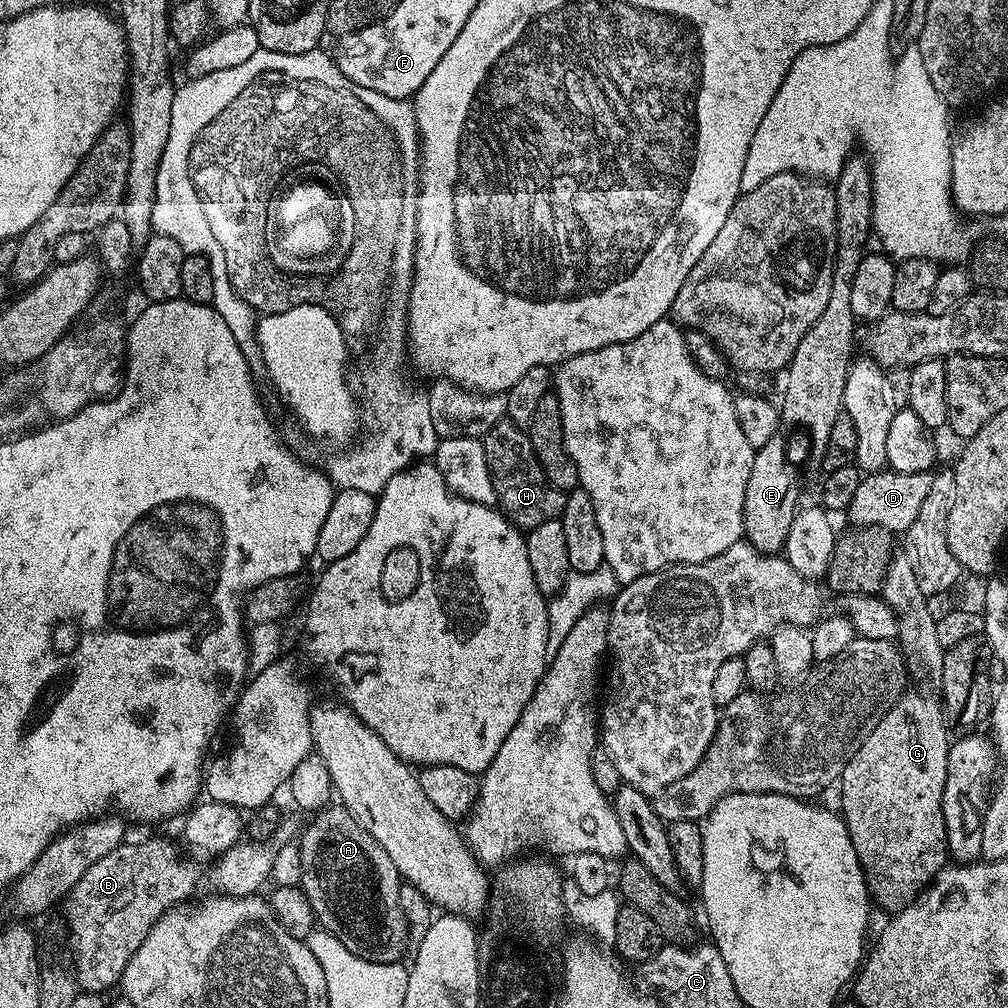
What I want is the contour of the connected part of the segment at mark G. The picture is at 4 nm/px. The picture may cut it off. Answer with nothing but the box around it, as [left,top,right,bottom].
[838,691,950,914]

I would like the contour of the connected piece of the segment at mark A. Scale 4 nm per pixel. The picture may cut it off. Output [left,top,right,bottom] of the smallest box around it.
[299,806,410,964]

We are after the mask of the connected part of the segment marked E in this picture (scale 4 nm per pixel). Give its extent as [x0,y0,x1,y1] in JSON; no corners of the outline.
[743,438,800,554]

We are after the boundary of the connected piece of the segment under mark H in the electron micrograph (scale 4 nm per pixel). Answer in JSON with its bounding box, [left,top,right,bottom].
[482,418,565,530]

